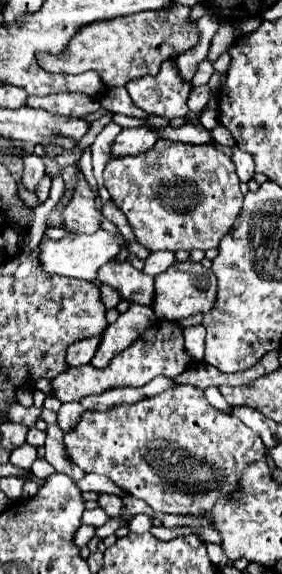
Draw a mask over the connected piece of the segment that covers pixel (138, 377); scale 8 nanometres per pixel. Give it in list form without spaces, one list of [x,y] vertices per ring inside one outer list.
[[[167,320],[157,322],[149,326],[127,350],[117,354],[107,368],[93,368],[91,364],[85,364],[85,366],[69,368],[69,372],[61,372],[57,380],[51,380],[51,392],[61,402],[73,402],[73,400],[81,400],[83,396],[103,394],[113,388],[127,388],[127,386],[139,388],[159,374],[167,378],[175,378],[193,364],[193,358],[189,356],[183,344],[185,344],[183,326],[179,322],[167,322]]]

